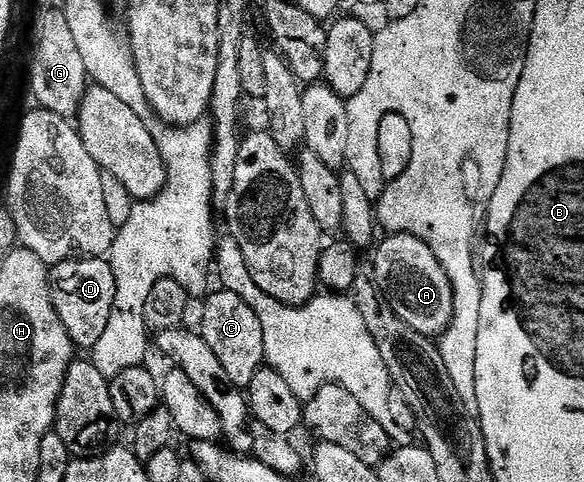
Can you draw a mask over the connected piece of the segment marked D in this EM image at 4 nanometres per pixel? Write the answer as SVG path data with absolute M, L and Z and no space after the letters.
M107 258L68 259L57 263L48 272L48 284L52 294L52 304L77 348L91 349L98 345L106 324L110 321L110 309L114 305L114 273Z

